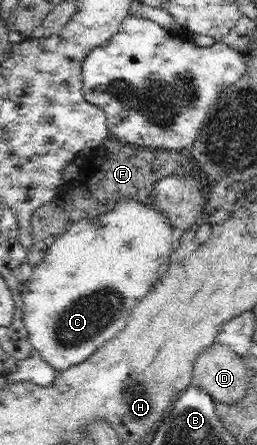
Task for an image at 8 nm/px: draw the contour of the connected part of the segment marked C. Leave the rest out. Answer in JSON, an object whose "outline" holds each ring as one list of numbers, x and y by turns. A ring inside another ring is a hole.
{"outline":[[130,197,120,198,114,205,112,210,107,213,101,214,96,217,84,217,80,222,71,224,66,231,55,238,54,243,48,248,46,257,41,264,33,267,33,274,28,280,28,283,23,287,21,292,21,299,23,308,23,324,26,326,28,333,28,340,34,351,40,357,42,357,52,368,55,368,58,372,64,371,74,364,80,364,84,360,88,360,91,354,94,354,104,342,114,338,120,333,124,326,116,326,116,322,120,322,124,318,124,323,128,316,132,313,132,310,148,292,151,292,150,288,153,288,152,284,156,283,162,274,163,268,169,264,169,259,180,244,179,236,172,228,170,219,160,211,160,209,154,206,145,205]]}

